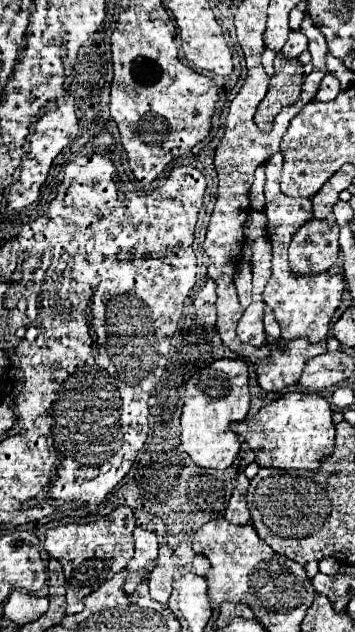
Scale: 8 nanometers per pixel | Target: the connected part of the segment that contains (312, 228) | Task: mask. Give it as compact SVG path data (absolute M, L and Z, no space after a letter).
M333 214L325 220L311 218L291 238L289 266L293 276L327 272L339 256L339 226Z

